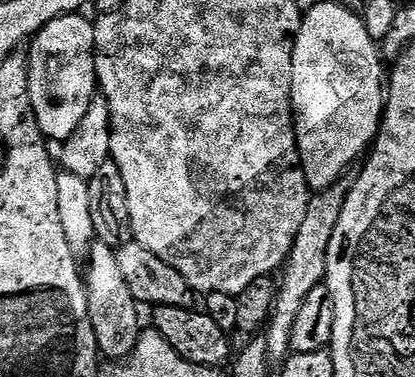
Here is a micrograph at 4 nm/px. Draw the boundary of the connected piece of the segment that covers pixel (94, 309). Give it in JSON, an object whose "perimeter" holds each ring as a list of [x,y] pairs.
{"perimeter":[[[95,241],[91,252],[85,259],[85,281],[87,299],[89,300],[89,320],[93,320],[93,328],[97,336],[99,353],[107,360],[122,360],[130,356],[137,348],[137,340],[141,333],[139,326],[140,303],[135,301],[133,292],[129,292],[129,283],[117,264],[116,247]]]}

